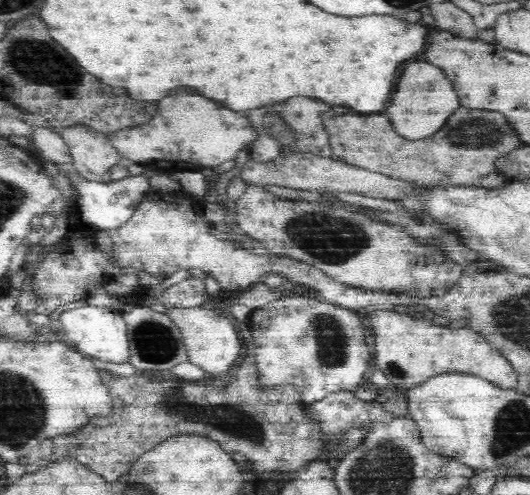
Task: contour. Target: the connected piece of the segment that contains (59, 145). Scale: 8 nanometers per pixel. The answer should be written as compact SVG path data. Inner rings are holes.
M37 123L33 124L33 140L37 149L41 151L43 159L40 162L53 162L56 163L68 163L72 164L72 158L70 158L70 152L66 148L66 142L60 134L60 131L56 132L54 128L37 126Z

